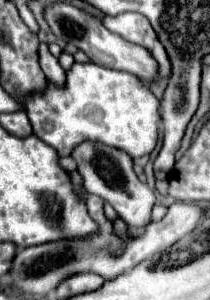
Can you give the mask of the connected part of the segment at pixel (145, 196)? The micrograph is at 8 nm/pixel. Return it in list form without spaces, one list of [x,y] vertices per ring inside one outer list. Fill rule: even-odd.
[[[84,142],[80,146],[76,146],[76,150],[72,152],[72,158],[78,164],[78,172],[84,178],[84,188],[90,194],[96,194],[100,198],[104,198],[106,202],[110,202],[114,206],[114,210],[118,212],[118,216],[122,220],[126,220],[128,226],[132,228],[146,228],[152,222],[152,206],[156,202],[156,194],[148,184],[142,184],[138,180],[138,176],[132,170],[132,158],[116,148],[108,148],[104,144],[92,144],[92,142]]]

